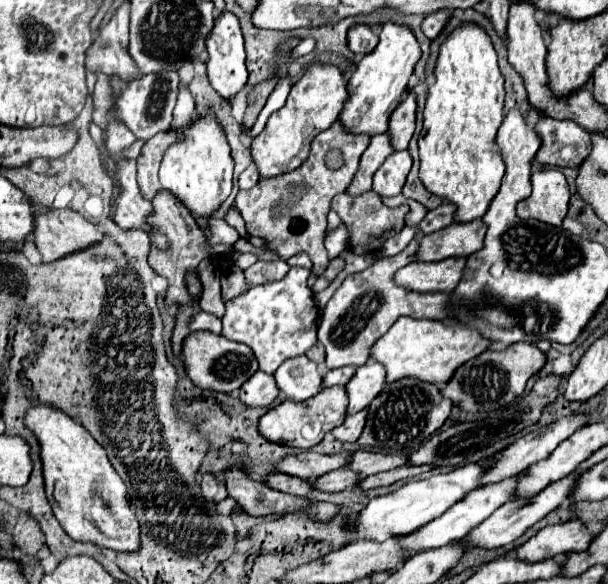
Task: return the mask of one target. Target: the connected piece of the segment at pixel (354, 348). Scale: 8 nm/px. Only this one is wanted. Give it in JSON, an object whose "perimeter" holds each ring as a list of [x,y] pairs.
{"perimeter":[[[414,238],[406,250],[402,250],[400,254],[392,256],[392,258],[382,258],[376,260],[370,268],[350,274],[346,276],[346,280],[340,284],[340,288],[334,292],[334,296],[328,300],[328,304],[324,306],[324,316],[322,322],[318,326],[318,340],[320,344],[326,348],[326,366],[338,368],[338,366],[362,366],[368,360],[368,350],[370,346],[396,322],[396,318],[400,316],[410,316],[410,318],[432,318],[432,320],[444,320],[448,316],[448,300],[450,294],[418,294],[418,292],[410,292],[404,290],[400,286],[394,284],[394,272],[406,264],[410,264],[414,260],[414,252],[418,248],[418,240]]]}

